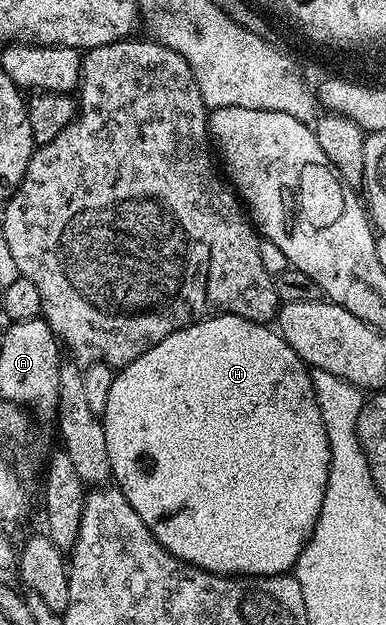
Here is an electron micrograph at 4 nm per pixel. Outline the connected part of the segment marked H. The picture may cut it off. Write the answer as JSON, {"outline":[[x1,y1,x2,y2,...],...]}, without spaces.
{"outline":[[220,313,173,331,173,335,161,339,161,343,149,347,145,355,133,359,133,363,122,366,116,372,113,387,109,387,109,403,105,403,101,420,105,427,105,447,109,447,114,484,125,495,125,499,129,499,129,507,141,515,141,523,149,527,155,539,174,557,196,565,198,569,224,575,277,577,294,570,321,515,331,452,329,439,325,435,325,423,321,423,321,407,317,407,317,395,313,391,311,369,274,328,232,313]]}

